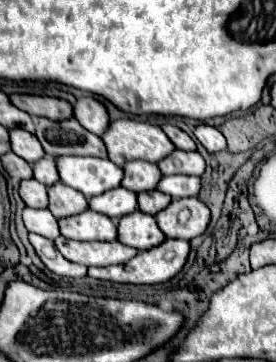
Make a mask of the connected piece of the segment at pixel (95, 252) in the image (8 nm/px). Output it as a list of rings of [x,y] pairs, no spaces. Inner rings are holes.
[[[59,236],[55,248],[67,258],[69,262],[83,264],[83,266],[109,266],[129,262],[137,250],[131,246],[123,246],[119,240],[113,242],[77,242]]]

